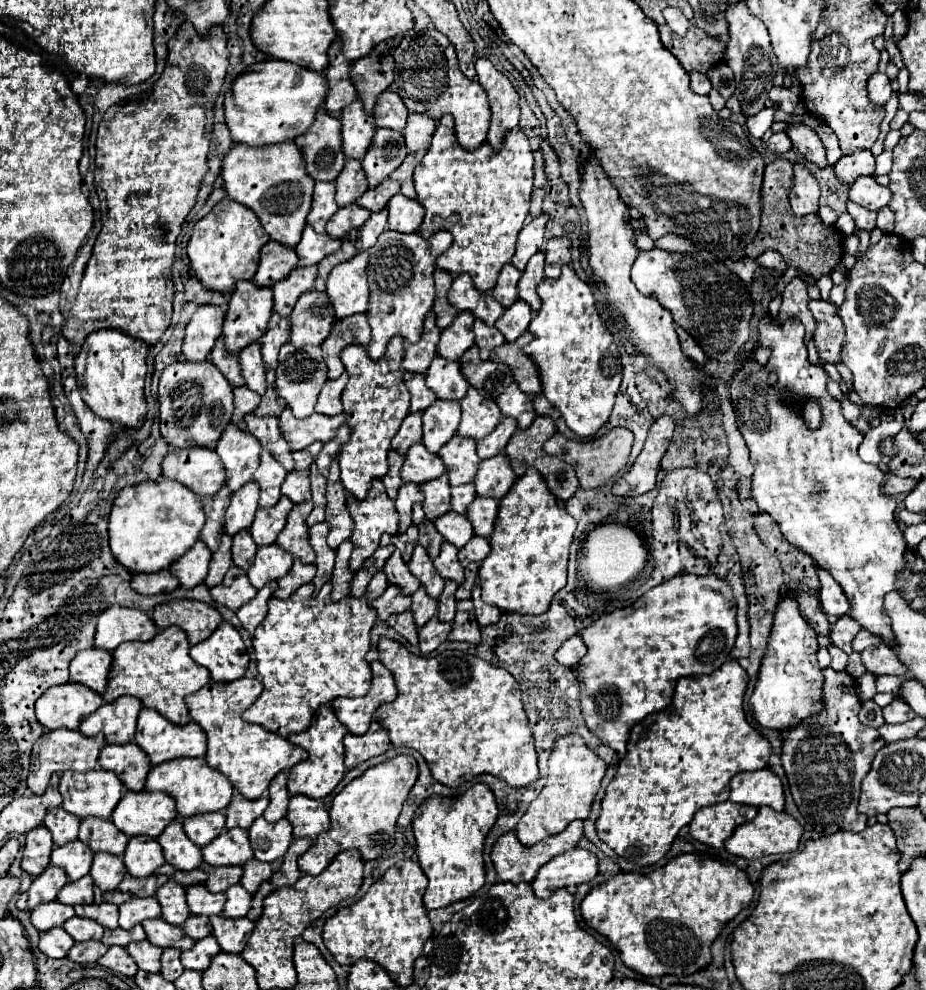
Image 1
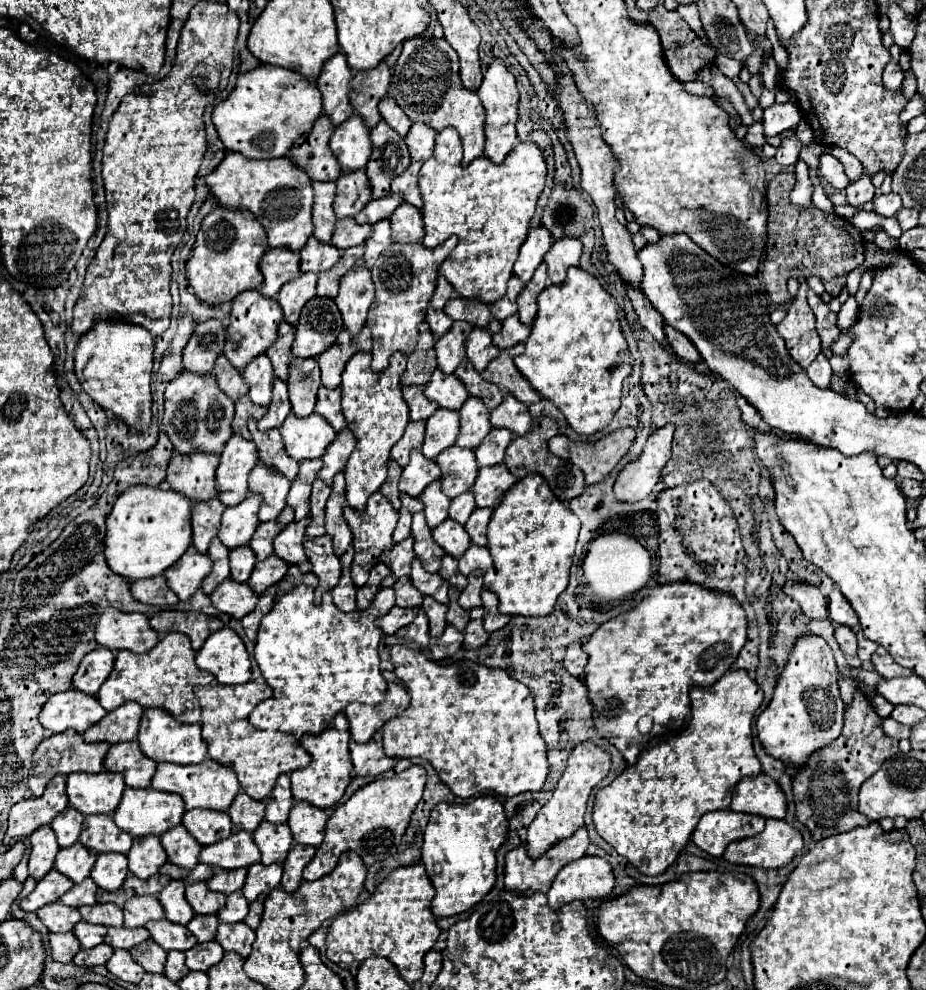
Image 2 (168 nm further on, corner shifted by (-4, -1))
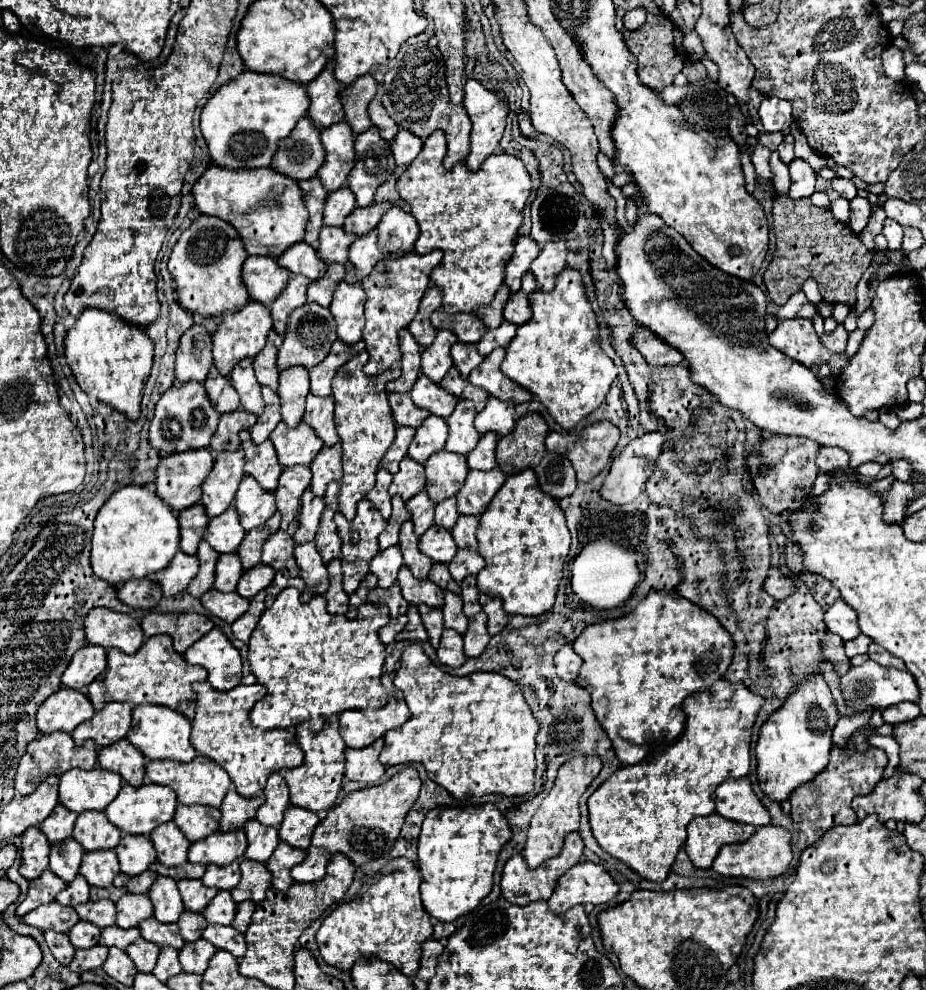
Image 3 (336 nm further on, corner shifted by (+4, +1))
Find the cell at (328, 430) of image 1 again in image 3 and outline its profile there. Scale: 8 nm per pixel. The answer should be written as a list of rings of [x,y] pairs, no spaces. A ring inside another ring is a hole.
[[[280,422],[270,434],[270,442],[274,444],[278,460],[284,468],[296,464],[310,466],[318,450],[324,446],[322,440],[314,436],[314,430],[310,430],[304,422],[300,422],[296,428],[288,428],[284,422]]]

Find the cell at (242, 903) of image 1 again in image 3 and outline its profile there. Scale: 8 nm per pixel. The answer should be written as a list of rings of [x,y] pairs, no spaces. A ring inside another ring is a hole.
[[[220,890],[214,896],[214,900],[206,906],[206,910],[202,914],[208,920],[208,924],[224,924],[224,926],[228,926],[236,916],[236,902],[232,900],[228,890]]]

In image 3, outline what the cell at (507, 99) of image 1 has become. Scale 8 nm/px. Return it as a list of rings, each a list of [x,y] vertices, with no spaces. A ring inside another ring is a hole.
[[[468,80],[464,86],[464,102],[470,120],[472,120],[472,144],[470,154],[466,158],[466,166],[472,172],[480,168],[480,164],[496,152],[498,142],[504,134],[508,108],[498,92],[488,92],[480,82]]]

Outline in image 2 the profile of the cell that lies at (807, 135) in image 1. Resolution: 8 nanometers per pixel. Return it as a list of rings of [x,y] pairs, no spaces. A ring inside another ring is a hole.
[[[822,154],[822,156],[818,158],[818,172],[820,172],[820,176],[822,176],[832,188],[842,190],[842,188],[846,188],[846,184],[848,184],[848,176],[844,174],[842,164],[840,164],[832,154]]]

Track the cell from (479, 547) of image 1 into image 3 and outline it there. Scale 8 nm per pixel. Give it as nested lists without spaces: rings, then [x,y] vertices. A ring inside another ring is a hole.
[[[458,550],[454,560],[448,564],[448,570],[456,582],[462,582],[466,576],[476,576],[484,568],[484,560],[474,550]]]

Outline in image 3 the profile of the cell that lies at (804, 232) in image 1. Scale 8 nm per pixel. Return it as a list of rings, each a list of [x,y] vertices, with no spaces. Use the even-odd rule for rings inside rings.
[[[776,196],[772,220],[776,232],[776,252],[764,276],[772,302],[778,306],[786,304],[808,278],[814,278],[824,302],[854,306],[856,284],[868,270],[876,252],[868,250],[846,224],[838,222],[830,214],[829,209],[813,205],[809,198],[790,200],[788,196]]]

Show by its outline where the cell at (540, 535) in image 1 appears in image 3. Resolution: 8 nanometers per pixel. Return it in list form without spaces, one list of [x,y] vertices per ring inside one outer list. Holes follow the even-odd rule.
[[[522,470],[506,480],[498,490],[498,496],[490,502],[490,508],[480,518],[478,526],[478,554],[486,560],[486,566],[478,572],[478,590],[488,596],[500,596],[508,614],[520,616],[540,616],[548,612],[556,598],[556,588],[562,580],[562,568],[570,550],[570,532],[566,528],[564,512],[552,496],[546,496],[534,472]]]

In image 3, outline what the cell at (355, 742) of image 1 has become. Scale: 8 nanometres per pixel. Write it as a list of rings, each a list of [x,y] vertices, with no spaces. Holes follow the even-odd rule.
[[[376,740],[370,748],[362,748],[362,750],[348,748],[346,750],[346,778],[358,780],[358,782],[368,782],[368,784],[378,782],[382,778],[382,774],[386,772],[386,768],[378,760],[382,746],[384,746],[384,742]]]

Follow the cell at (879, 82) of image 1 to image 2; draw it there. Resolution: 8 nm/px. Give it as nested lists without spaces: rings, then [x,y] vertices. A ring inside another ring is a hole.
[[[890,60],[888,66],[884,68],[884,74],[882,74],[882,82],[884,82],[886,90],[900,90],[902,80],[904,80],[904,74],[902,74],[898,62]]]

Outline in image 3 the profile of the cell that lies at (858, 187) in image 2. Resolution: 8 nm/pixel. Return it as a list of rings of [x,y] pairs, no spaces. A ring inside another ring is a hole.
[[[856,196],[850,202],[850,206],[852,206],[852,212],[850,212],[850,224],[848,226],[854,230],[854,234],[860,234],[872,216],[872,204],[868,200]]]

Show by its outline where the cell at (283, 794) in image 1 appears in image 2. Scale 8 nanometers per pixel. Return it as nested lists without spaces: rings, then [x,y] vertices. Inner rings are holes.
[[[280,774],[272,790],[272,800],[266,808],[266,820],[272,824],[286,824],[292,804],[294,804],[294,798],[290,792],[290,776]]]

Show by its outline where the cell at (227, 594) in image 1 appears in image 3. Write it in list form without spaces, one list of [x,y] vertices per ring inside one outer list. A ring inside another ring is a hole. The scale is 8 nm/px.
[[[210,590],[200,598],[202,606],[212,612],[214,616],[218,616],[220,620],[232,624],[234,620],[238,620],[246,610],[248,610],[248,600],[242,600],[242,596],[238,592],[218,592],[218,590]]]

